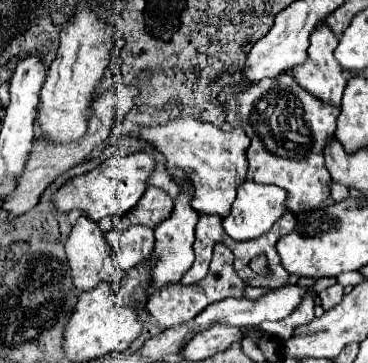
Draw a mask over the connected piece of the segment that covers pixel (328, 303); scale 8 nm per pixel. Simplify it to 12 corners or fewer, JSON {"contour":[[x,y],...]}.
{"contour":[[341,283],[319,293],[323,309],[331,309],[343,299]]}

